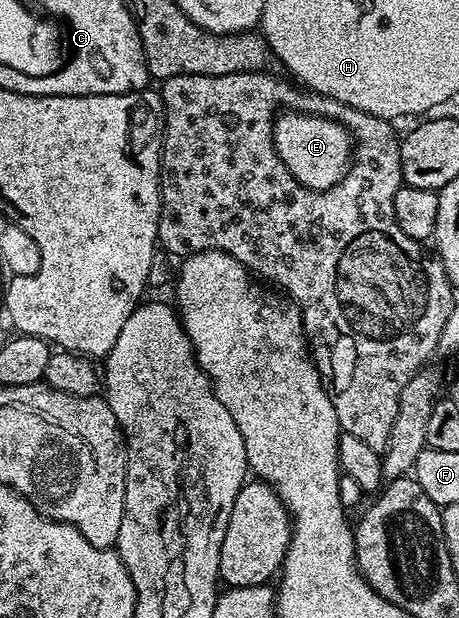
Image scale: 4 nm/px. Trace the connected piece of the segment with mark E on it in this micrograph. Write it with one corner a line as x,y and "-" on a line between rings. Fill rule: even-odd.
301,110
284,113
273,123
273,138
279,158
291,175
311,190
329,190
340,183
348,174
354,153
354,139
347,127
331,118
305,114

